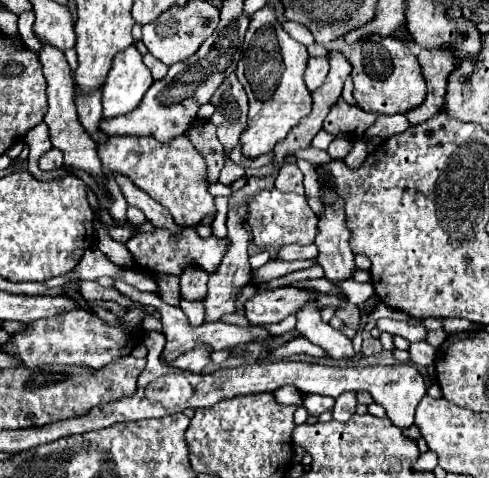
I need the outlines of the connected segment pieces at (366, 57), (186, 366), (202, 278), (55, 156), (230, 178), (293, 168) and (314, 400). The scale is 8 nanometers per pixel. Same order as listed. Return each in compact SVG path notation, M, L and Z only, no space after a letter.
M344 36L326 44L328 50L340 50L352 64L354 98L356 104L366 112L378 114L404 114L416 108L426 98L426 84L420 74L420 66L410 48L396 36L364 36L356 44L348 44Z
M196 344L192 348L192 352L186 352L184 356L178 356L172 366L182 368L182 370L190 370L190 372L202 372L210 364L210 354L212 352L214 350L208 348L206 344Z
M188 268L184 276L180 276L182 298L184 300L202 300L208 292L208 272L200 272L200 268Z
M56 148L48 150L48 152L40 158L38 166L40 166L40 170L56 170L56 168L60 168L60 166L62 166L62 152L56 150Z
M226 162L226 166L224 166L222 172L220 172L220 182L226 184L226 186L230 186L234 180L238 180L238 178L242 178L242 176L244 176L244 170L242 170L238 164Z
M284 164L278 172L276 178L276 190L280 192L294 192L294 194L304 194L304 184L302 184L302 172L298 170L296 164Z
M308 394L306 400L304 400L304 406L308 408L308 414L310 416L320 416L324 410L328 410L328 408L334 406L334 398L320 396L320 394Z

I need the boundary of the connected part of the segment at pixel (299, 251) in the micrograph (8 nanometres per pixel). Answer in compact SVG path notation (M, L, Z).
M290 244L290 246L282 246L278 258L280 260L306 260L306 258L316 258L318 256L318 248L314 244L310 246L300 246L300 244Z

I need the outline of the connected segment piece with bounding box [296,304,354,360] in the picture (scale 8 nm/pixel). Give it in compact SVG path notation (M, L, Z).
M314 304L304 306L298 314L296 330L306 336L312 344L320 346L330 358L336 360L352 360L354 358L354 346L348 336L334 330L330 324L324 324L320 320L320 310Z

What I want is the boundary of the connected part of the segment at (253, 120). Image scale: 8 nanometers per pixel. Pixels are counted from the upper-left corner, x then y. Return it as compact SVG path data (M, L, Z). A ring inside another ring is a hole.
M264 6L250 18L250 26L244 36L244 56L236 68L236 76L244 86L250 100L248 130L240 138L244 156L256 158L272 152L272 148L288 136L298 120L308 116L312 108L312 96L304 84L304 72L308 66L308 50L304 44L290 38L282 22L276 18L272 6Z

